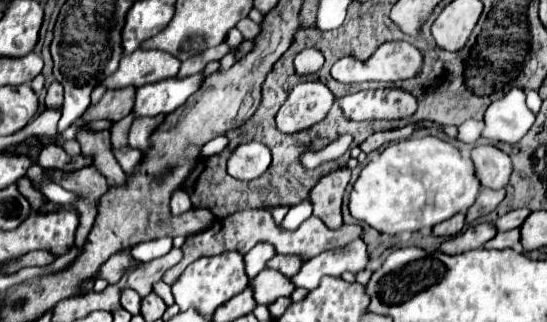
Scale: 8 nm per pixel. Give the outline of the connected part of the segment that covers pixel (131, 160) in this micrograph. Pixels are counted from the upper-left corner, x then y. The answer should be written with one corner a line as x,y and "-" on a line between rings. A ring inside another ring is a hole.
128,144
122,146
122,148
114,148
114,146
110,146
110,148
112,148
112,152
114,152
114,156
120,162
120,166
122,166
124,172
130,172
142,160
142,152
136,150
136,148
132,148
132,146
128,146

